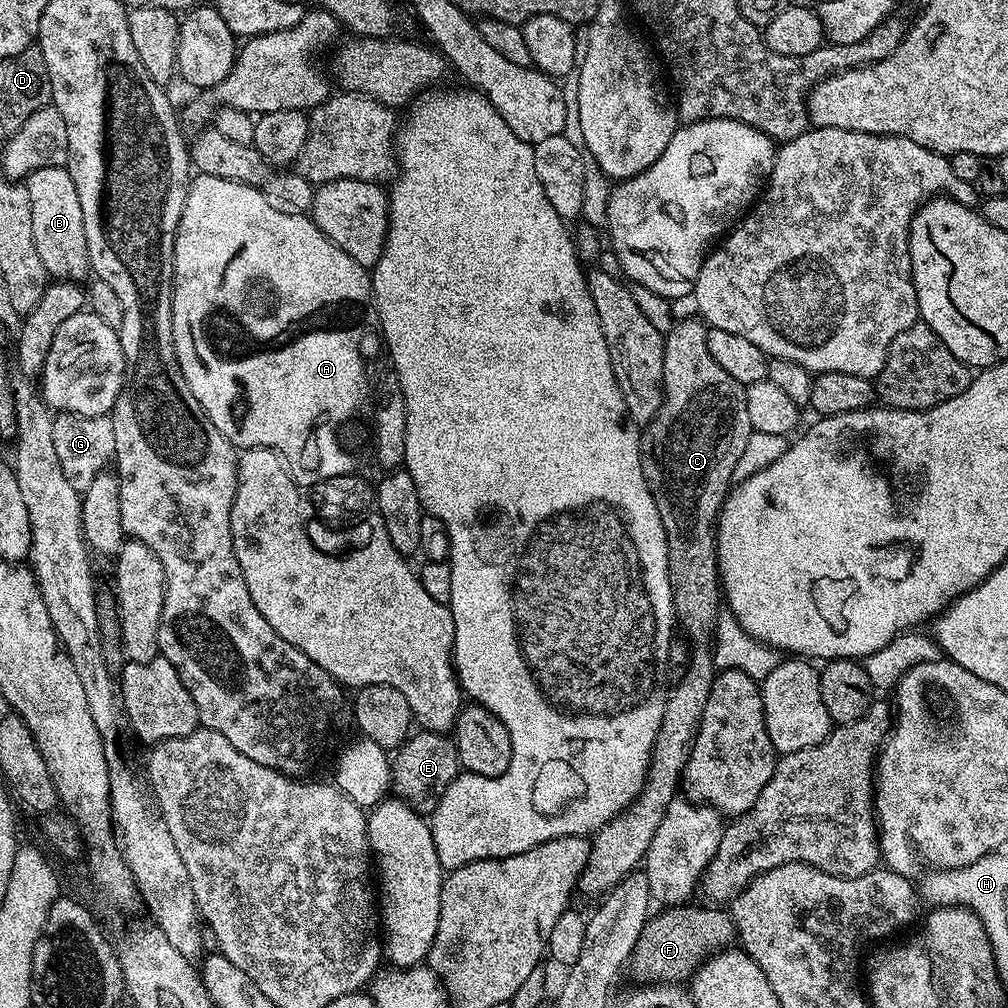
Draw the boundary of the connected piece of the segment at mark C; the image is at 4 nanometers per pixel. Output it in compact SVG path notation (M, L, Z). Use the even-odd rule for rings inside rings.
M699 319L680 320L672 329L667 329L664 338L664 400L656 411L656 417L643 429L640 438L640 457L642 458L642 474L646 474L646 482L650 486L650 494L654 498L654 506L658 506L658 514L664 523L666 538L668 539L668 573L672 583L672 596L680 596L680 600L692 600L696 592L700 592L700 616L705 616L709 621L715 622L722 614L722 589L720 586L720 567L716 564L716 537L714 535L714 521L720 515L725 500L728 499L730 489L733 487L732 475L734 466L742 450L746 450L746 442L750 442L752 423L750 422L750 410L746 408L746 391L741 385L728 381L726 370L718 366L714 360L714 354L708 349L708 328Z

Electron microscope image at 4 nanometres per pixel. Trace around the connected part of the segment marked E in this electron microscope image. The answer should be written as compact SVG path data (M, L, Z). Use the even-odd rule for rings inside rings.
M417 731L395 749L391 757L392 776L390 788L404 803L415 812L431 814L438 802L446 794L450 782L461 771L456 741L451 735L442 732Z

